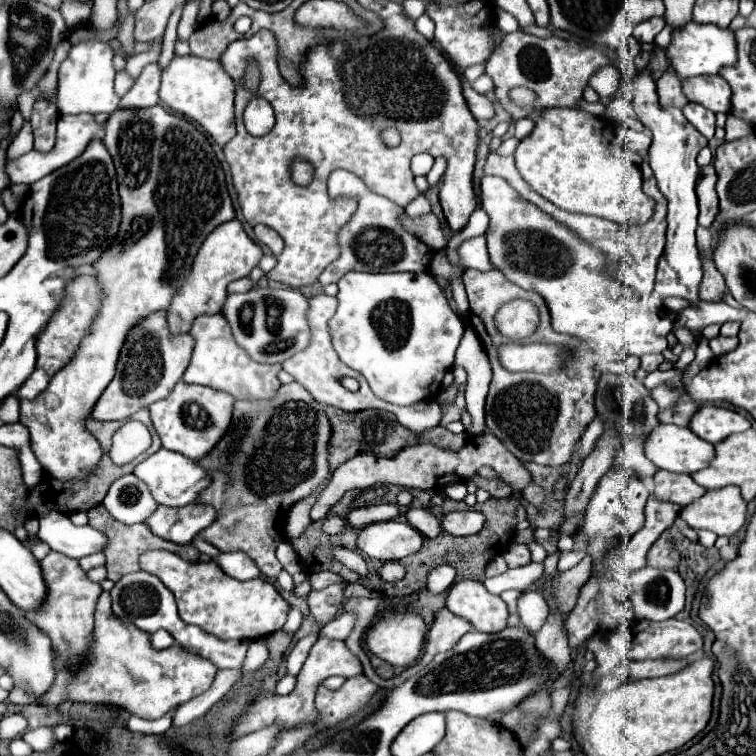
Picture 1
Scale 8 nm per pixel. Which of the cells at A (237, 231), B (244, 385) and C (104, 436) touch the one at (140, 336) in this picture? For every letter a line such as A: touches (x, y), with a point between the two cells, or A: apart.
A: touches (169, 329)
B: touches (191, 354)
C: touches (104, 421)

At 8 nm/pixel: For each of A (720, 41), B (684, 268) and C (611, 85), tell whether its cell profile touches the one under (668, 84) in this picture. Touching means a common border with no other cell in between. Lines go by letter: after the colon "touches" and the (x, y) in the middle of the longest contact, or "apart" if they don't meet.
A: touches (676, 73)
B: touches (661, 102)
C: apart

